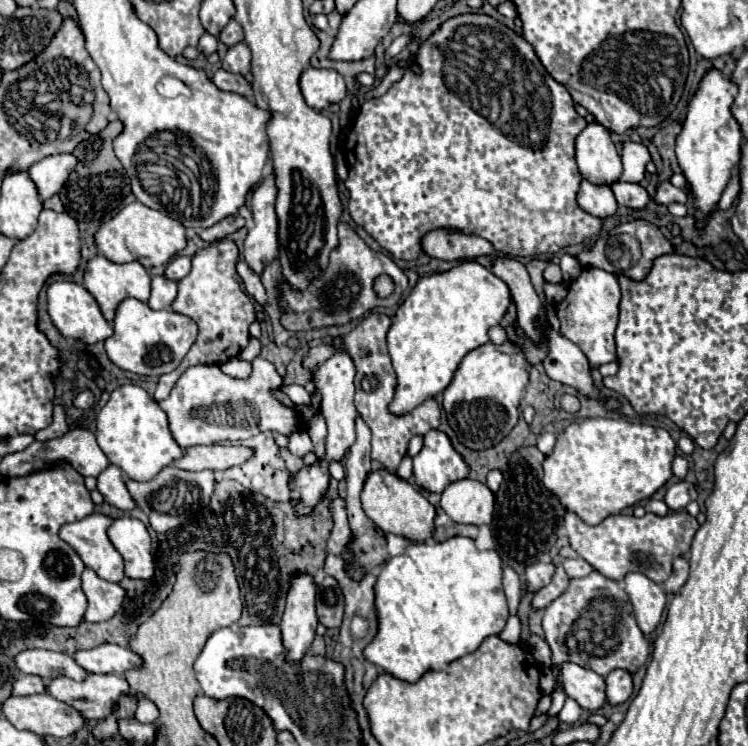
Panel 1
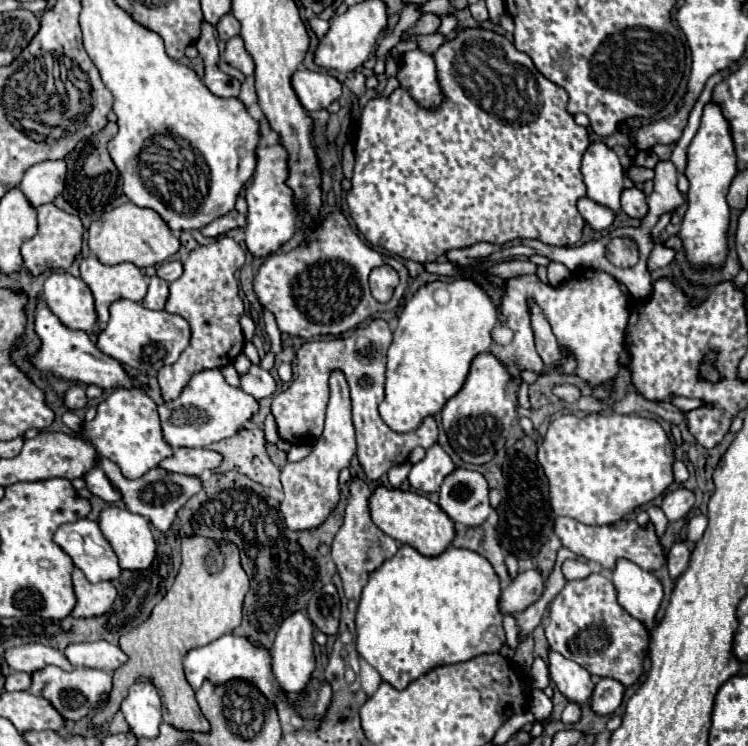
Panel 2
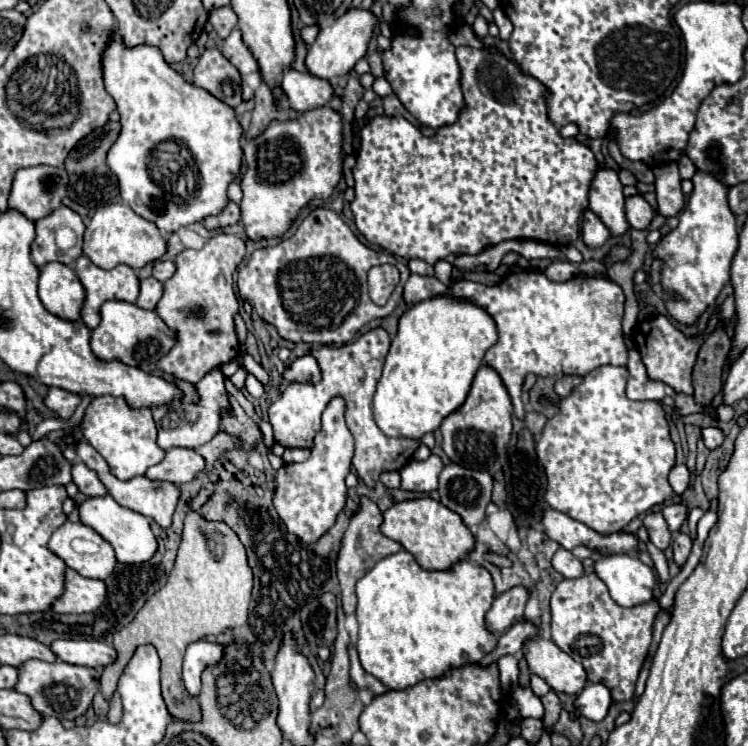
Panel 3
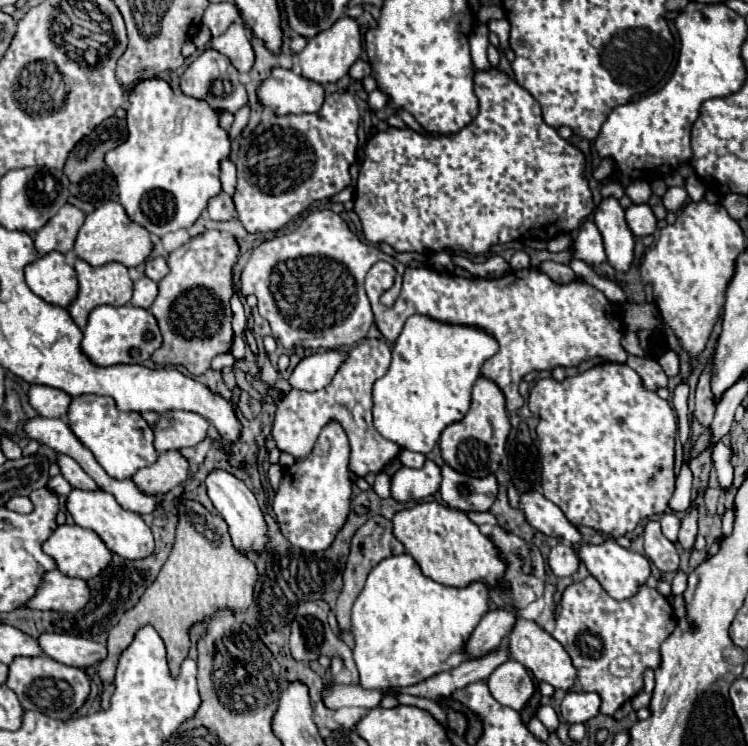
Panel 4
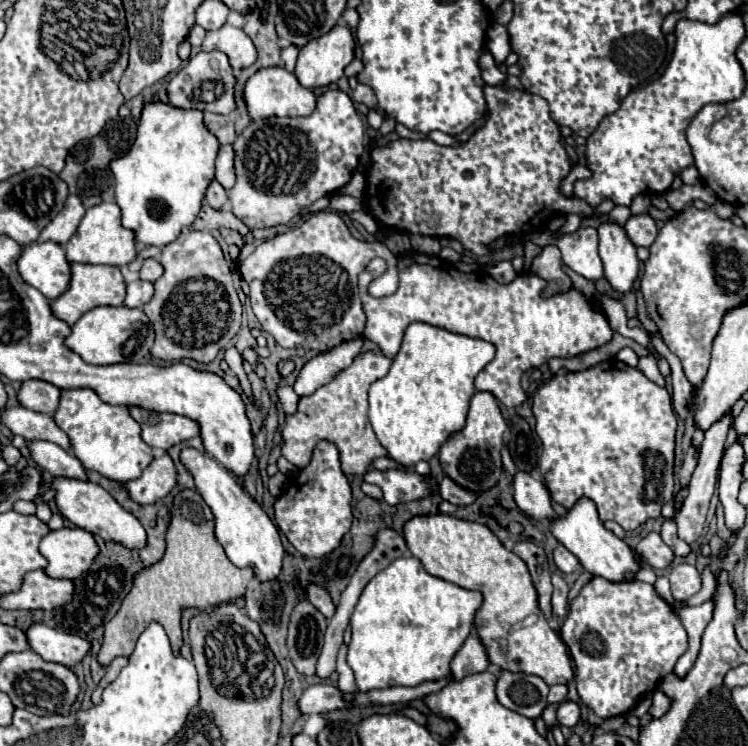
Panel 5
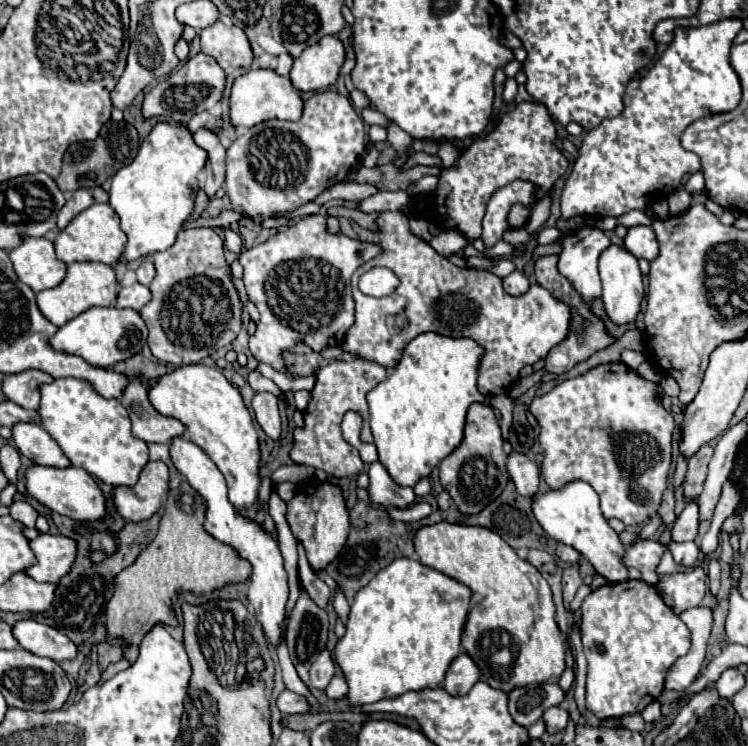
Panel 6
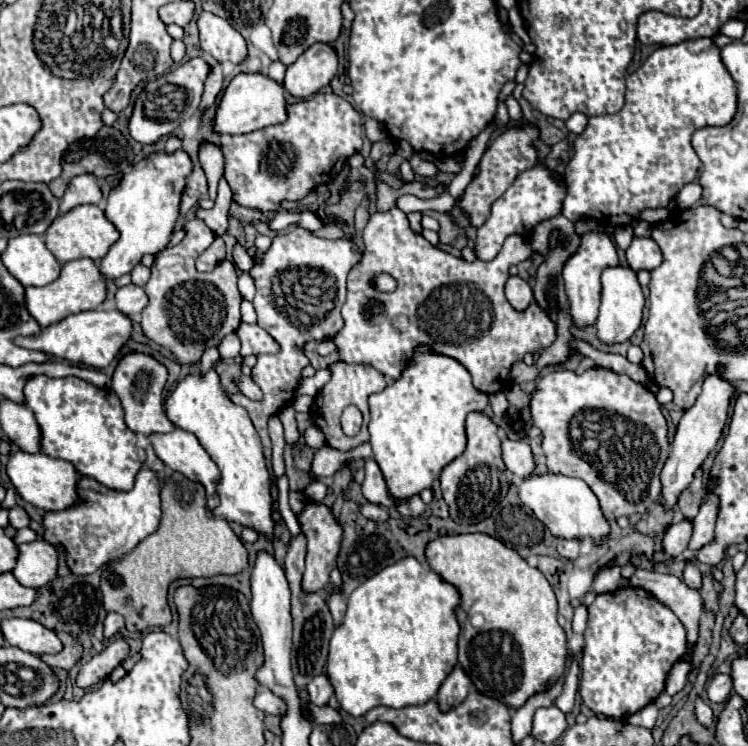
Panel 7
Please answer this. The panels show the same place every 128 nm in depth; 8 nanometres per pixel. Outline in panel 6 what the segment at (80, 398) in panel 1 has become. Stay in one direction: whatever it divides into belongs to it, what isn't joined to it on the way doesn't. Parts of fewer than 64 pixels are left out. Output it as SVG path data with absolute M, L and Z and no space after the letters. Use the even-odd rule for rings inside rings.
M34 368L18 372L18 374L6 374L2 380L2 392L14 404L26 410L36 410L40 402L38 386L44 382L52 382L52 376Z

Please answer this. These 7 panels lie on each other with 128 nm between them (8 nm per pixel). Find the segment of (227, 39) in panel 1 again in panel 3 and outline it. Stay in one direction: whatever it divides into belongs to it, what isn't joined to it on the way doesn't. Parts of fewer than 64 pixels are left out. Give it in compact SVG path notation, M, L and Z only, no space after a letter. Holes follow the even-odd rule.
M224 6L224 8L214 8L210 12L208 22L212 24L214 32L220 38L226 38L232 32L232 28L238 24L238 18L236 18L236 14L234 14L234 10L230 6Z

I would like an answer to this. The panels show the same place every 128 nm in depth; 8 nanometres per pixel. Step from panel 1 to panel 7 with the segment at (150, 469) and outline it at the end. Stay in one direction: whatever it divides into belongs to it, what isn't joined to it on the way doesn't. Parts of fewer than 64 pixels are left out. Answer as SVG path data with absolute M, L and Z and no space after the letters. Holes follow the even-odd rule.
M34 376L24 386L24 398L26 398L26 406L34 412L34 418L40 426L40 450L44 454L74 464L78 474L94 478L106 488L122 490L122 492L132 488L134 476L146 460L146 452L136 446L136 434L124 422L124 410L120 406L116 392L112 392L110 388L96 388L94 384L78 376L64 376L64 378Z

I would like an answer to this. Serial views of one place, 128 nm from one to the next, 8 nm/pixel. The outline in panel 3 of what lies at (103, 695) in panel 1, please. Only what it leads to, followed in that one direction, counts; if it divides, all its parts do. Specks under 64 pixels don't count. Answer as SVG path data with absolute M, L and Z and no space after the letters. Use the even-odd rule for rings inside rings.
M26 660L18 668L20 676L16 682L16 692L30 698L30 704L42 714L42 716L54 716L58 720L76 720L82 716L90 704L94 694L98 692L100 684L100 672L86 666L74 666L62 660L56 662L42 662L42 660Z

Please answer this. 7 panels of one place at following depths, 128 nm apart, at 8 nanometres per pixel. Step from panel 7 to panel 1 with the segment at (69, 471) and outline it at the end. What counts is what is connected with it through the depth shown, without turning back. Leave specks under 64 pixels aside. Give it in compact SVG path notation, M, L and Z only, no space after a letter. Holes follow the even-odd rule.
M122 516L108 528L108 538L124 558L124 574L128 578L148 580L154 576L154 558L150 550L150 534L138 518Z

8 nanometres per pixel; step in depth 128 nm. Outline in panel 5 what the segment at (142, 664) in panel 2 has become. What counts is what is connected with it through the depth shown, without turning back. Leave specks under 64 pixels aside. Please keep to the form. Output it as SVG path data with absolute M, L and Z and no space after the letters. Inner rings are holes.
M180 490L176 496L174 496L174 502L172 502L172 508L170 508L170 526L166 530L166 552L162 556L162 560L158 560L156 564L140 570L134 580L132 580L132 590L126 594L126 598L122 600L116 616L104 626L104 640L102 640L102 648L98 652L98 660L100 664L108 666L116 656L130 656L134 646L136 646L136 640L138 636L142 634L142 630L146 628L146 624L150 624L152 620L160 622L172 642L172 648L174 652L180 650L182 646L182 630L180 630L180 614L184 608L188 606L194 606L194 608L208 608L212 604L218 604L218 602L228 602L228 600L236 600L240 596L246 594L246 588L248 588L248 582L254 578L254 572L252 568L238 568L234 566L224 548L220 546L220 542L214 538L214 516L208 508L208 504L202 500L202 496L196 492L196 490Z

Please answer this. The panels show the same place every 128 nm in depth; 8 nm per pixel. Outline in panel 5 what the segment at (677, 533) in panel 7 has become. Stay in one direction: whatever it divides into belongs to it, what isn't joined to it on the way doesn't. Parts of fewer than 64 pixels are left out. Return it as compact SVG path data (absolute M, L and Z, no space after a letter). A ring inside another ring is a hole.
M726 414L722 420L718 420L706 434L704 434L704 444L702 444L702 454L698 458L698 464L696 464L696 470L692 474L692 482L688 486L688 496L680 508L680 512L676 514L676 526L678 526L678 536L692 544L694 540L698 540L704 530L706 530L706 514L708 514L708 504L710 504L710 498L714 494L714 486L716 486L716 476L718 476L718 466L720 466L720 460L722 460L722 452L724 452L724 440L726 440L726 434L730 430L730 414Z

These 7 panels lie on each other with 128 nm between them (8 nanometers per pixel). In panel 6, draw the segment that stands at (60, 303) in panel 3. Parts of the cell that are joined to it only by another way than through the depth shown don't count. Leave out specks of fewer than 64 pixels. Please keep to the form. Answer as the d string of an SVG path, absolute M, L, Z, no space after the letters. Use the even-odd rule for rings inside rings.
M28 238L10 250L10 260L18 278L34 292L54 288L66 276L66 264L54 254L54 244L48 238Z

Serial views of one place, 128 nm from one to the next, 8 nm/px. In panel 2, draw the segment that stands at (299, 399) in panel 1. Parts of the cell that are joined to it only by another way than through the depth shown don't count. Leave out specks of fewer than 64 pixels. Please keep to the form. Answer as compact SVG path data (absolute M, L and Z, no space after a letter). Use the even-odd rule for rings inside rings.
M250 366L248 374L240 378L242 382L242 390L254 398L266 398L266 396L272 396L274 390L276 390L276 384L272 380L272 376L262 370L260 366Z

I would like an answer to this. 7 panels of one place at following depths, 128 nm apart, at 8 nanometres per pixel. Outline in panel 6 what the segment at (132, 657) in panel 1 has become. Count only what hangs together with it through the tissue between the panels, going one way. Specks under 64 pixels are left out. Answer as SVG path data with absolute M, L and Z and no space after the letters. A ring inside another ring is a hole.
M36 620L16 622L12 634L24 650L36 656L46 656L54 662L64 662L76 656L76 644L66 634Z

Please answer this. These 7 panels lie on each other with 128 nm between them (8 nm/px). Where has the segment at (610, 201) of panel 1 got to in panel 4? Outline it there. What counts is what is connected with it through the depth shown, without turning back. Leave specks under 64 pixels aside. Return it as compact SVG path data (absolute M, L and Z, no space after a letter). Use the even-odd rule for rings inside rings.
M586 220L580 230L576 240L572 242L572 256L586 262L588 266L602 264L606 260L604 246L602 246L602 236L592 220Z

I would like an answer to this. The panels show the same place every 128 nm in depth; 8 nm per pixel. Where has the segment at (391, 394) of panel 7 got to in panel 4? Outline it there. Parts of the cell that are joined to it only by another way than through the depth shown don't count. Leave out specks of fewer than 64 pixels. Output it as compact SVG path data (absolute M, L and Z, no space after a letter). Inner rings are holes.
M418 314L410 316L392 348L388 372L374 382L372 414L376 430L402 450L428 454L442 430L466 416L480 368L496 352L498 342L484 330L452 326Z

